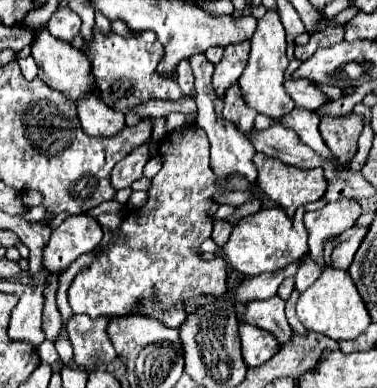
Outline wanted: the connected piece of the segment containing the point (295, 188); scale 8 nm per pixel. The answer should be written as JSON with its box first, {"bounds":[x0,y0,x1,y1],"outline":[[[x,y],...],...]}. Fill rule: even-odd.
{"bounds":[253,152,327,216],"outline":[[[255,152],[253,156],[253,162],[257,166],[257,182],[259,186],[265,190],[265,194],[277,202],[281,208],[285,208],[285,212],[289,216],[293,216],[293,212],[299,208],[299,206],[305,206],[307,202],[315,202],[319,198],[323,198],[325,190],[327,190],[327,184],[325,184],[325,174],[317,168],[313,170],[301,170],[301,168],[295,168],[295,166],[285,166],[281,160],[277,158],[269,158],[261,152]]]}

